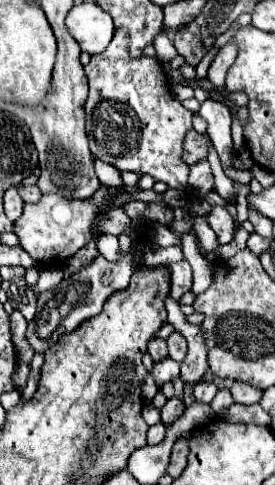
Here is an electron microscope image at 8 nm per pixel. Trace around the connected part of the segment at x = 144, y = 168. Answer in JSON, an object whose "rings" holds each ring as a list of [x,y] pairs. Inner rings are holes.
{"rings":[[[115,30],[115,36],[107,50],[103,54],[91,56],[91,62],[85,66],[85,74],[89,80],[89,98],[85,102],[85,112],[91,154],[93,158],[115,166],[119,172],[129,170],[139,176],[149,174],[155,178],[155,182],[165,182],[169,188],[185,188],[191,166],[183,160],[183,142],[185,134],[193,128],[193,112],[183,108],[183,104],[173,98],[161,62],[149,56],[131,60],[127,46],[127,32]]]}

